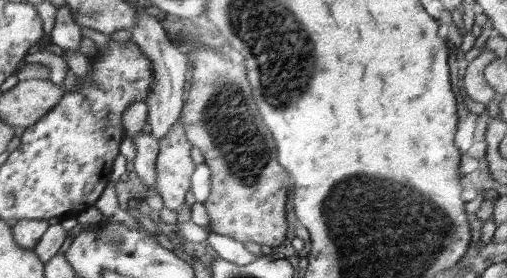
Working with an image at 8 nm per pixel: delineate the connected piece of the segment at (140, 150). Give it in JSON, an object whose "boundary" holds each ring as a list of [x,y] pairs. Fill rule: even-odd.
{"boundary":[[[139,131],[133,142],[136,148],[136,156],[133,159],[133,169],[142,180],[145,187],[156,189],[157,174],[155,174],[155,161],[159,153],[159,144],[157,139],[151,133]]]}

